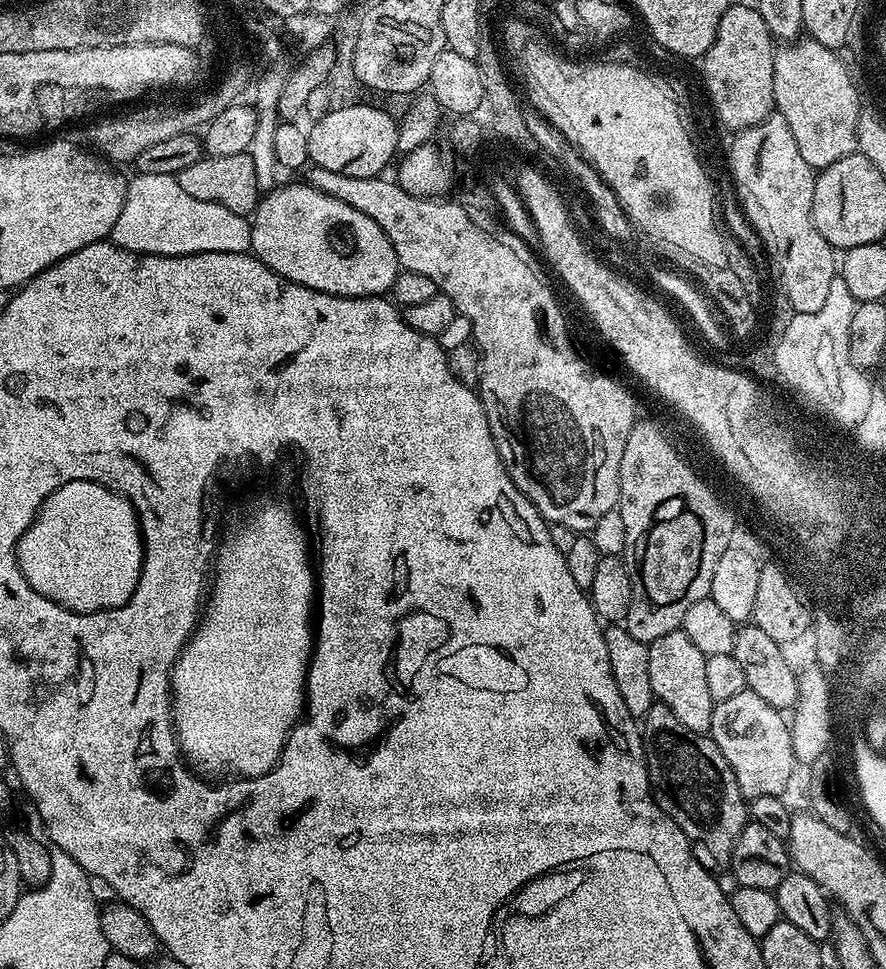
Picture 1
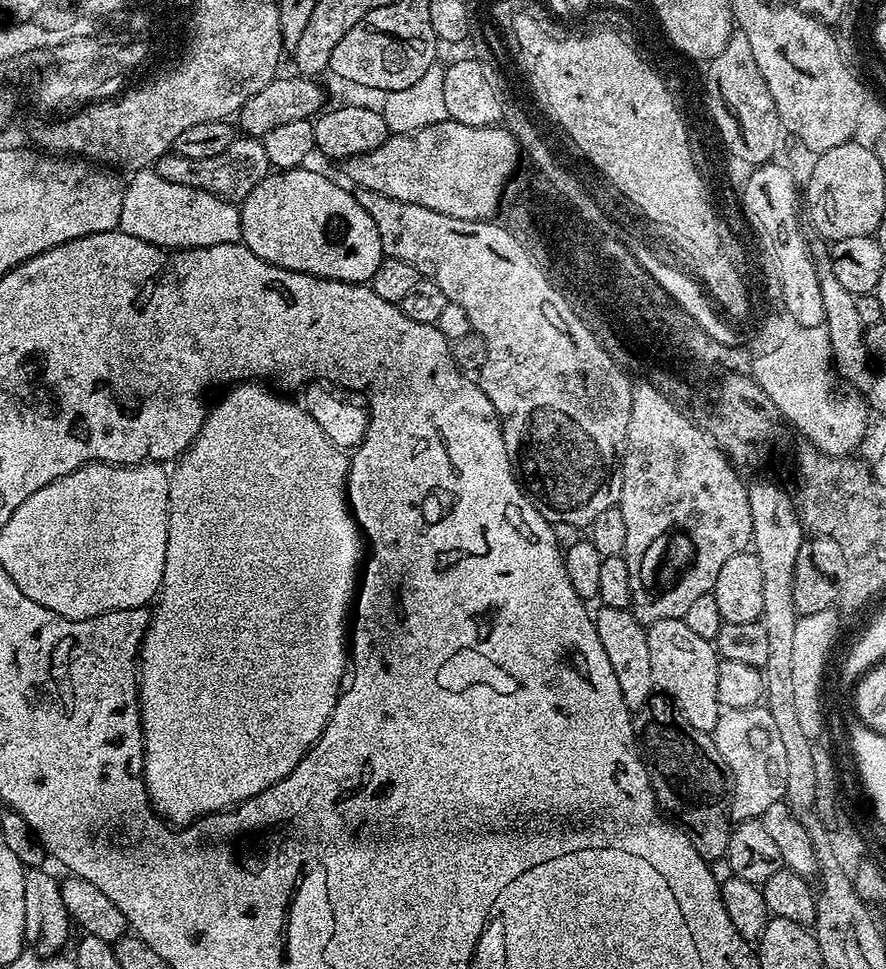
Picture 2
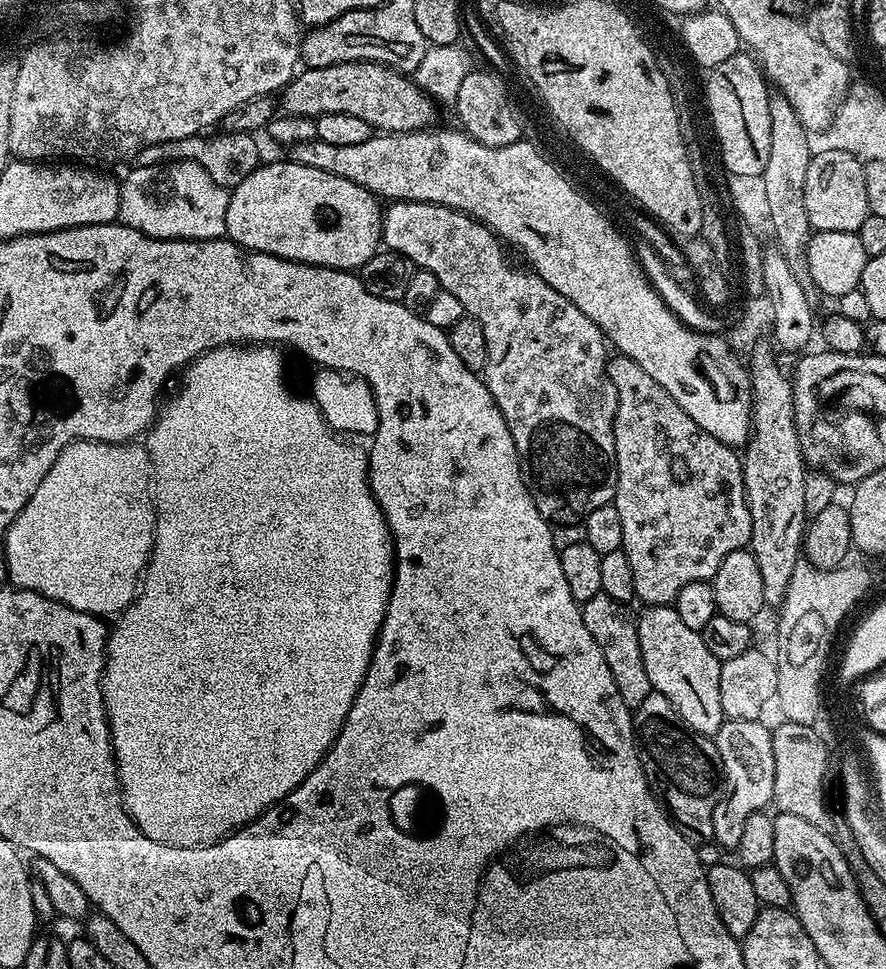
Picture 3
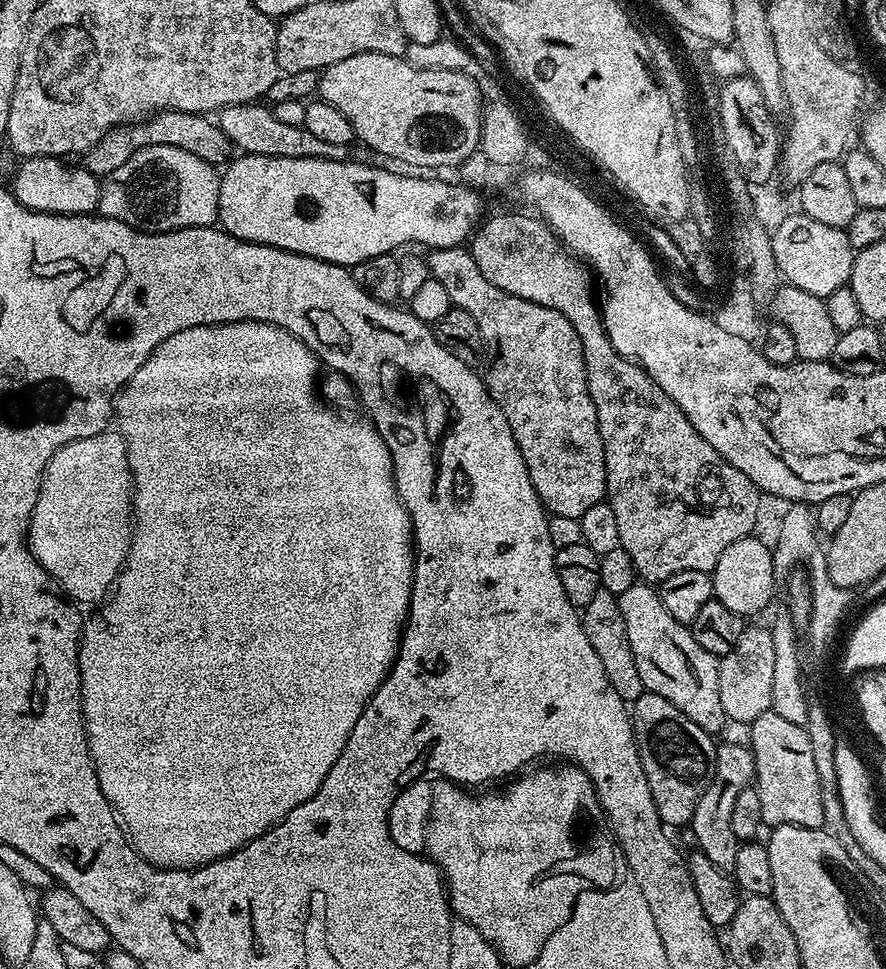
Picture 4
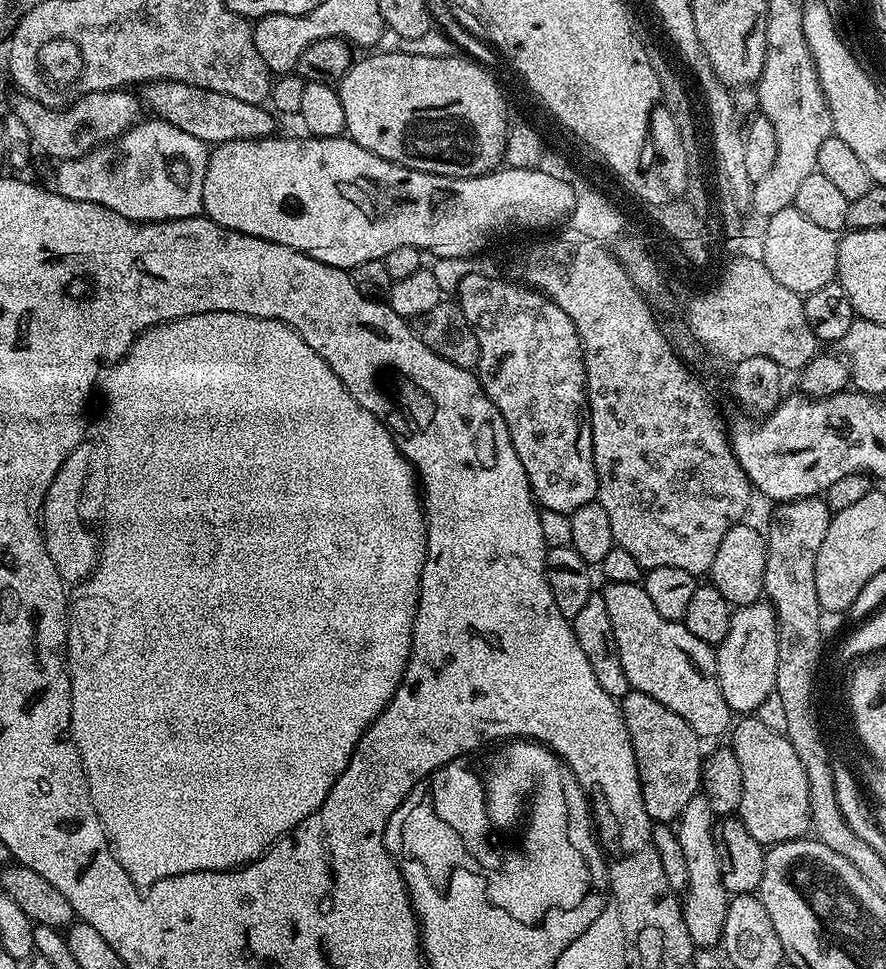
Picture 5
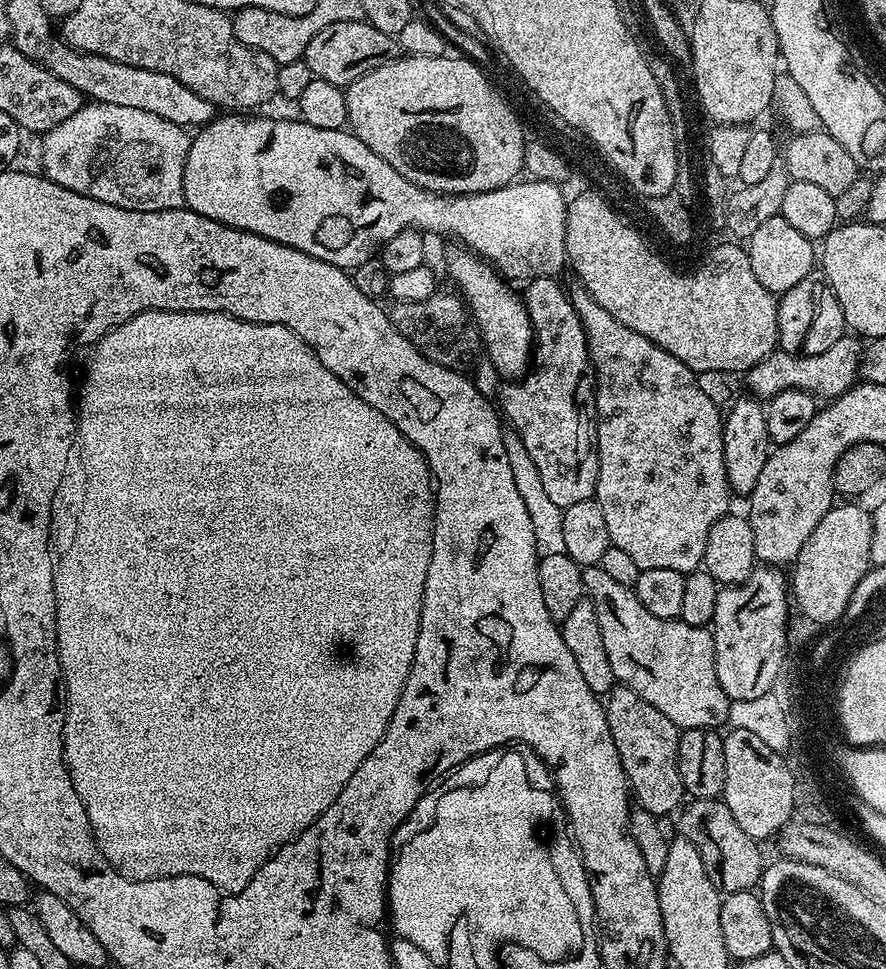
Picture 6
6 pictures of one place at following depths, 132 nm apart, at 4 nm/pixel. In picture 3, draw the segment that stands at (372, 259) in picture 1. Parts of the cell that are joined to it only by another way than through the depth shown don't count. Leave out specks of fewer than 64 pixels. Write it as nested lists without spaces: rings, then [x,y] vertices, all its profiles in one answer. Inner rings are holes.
[[[295,162],[288,164],[261,163],[260,167],[246,174],[238,186],[231,189],[228,194],[226,206],[226,230],[227,239],[235,244],[241,244],[243,248],[249,248],[251,252],[265,252],[271,256],[280,256],[282,260],[297,260],[300,264],[316,264],[320,268],[339,268],[341,270],[358,270],[374,255],[382,244],[382,204],[370,190],[358,186],[354,182],[346,182],[346,178],[338,178],[338,174],[326,174],[326,170],[310,170],[310,166],[302,166]]]

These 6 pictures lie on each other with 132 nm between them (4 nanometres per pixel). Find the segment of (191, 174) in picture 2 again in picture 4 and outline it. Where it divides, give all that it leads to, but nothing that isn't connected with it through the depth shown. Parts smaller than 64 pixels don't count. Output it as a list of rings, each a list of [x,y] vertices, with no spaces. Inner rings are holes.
[[[158,112],[151,118],[125,124],[107,132],[86,153],[86,167],[97,178],[103,178],[118,170],[118,166],[122,166],[135,152],[146,146],[178,146],[182,150],[190,150],[190,154],[198,154],[198,158],[213,166],[227,165],[234,152],[231,141],[226,134],[222,134],[215,119],[198,112]]]

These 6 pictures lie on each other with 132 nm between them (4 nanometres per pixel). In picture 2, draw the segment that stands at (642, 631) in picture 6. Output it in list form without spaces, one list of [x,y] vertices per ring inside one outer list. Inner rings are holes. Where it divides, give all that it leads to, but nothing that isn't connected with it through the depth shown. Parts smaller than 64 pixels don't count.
[[[666,618],[647,625],[650,646],[650,670],[654,670],[656,688],[676,705],[676,711],[694,730],[711,734],[718,726],[722,711],[718,698],[718,666],[721,657],[713,641],[694,634],[684,619]]]

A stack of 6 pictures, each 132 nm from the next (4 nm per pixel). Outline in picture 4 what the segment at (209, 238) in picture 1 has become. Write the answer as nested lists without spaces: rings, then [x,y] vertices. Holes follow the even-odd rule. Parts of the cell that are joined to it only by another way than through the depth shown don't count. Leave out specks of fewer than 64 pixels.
[[[146,146],[118,170],[103,177],[100,216],[126,222],[144,232],[173,232],[179,228],[207,228],[218,220],[221,173],[198,154],[178,146]]]

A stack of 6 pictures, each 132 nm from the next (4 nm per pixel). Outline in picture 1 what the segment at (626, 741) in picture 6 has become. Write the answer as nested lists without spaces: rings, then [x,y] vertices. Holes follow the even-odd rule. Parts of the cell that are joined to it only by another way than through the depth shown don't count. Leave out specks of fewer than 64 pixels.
[[[659,702],[653,703],[652,709],[642,717],[642,739],[653,800],[680,827],[682,834],[686,834],[686,838],[692,844],[694,858],[702,862],[707,872],[720,874],[723,868],[725,871],[732,863],[734,842],[738,842],[738,834],[742,834],[744,825],[750,820],[749,805],[738,790],[738,778],[734,778],[730,762],[722,758],[722,750],[718,750],[711,735],[682,726],[682,722],[674,718],[672,711]]]

